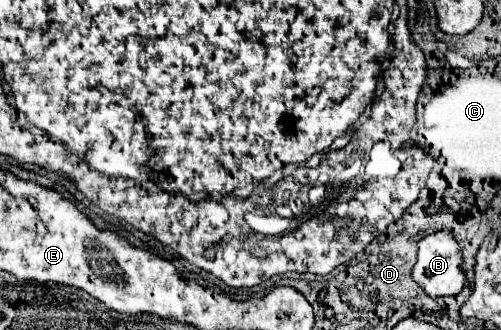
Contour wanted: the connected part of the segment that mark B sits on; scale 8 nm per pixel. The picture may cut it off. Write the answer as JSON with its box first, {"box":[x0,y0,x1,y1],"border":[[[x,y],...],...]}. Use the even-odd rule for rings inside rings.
{"box":[412,231,466,299],"border":[[[444,231],[432,233],[418,243],[418,259],[416,259],[416,265],[412,269],[412,277],[420,285],[420,289],[426,291],[432,299],[446,297],[446,295],[458,295],[462,291],[466,277],[464,277],[464,271],[460,267],[462,259],[460,259],[458,251],[460,251],[458,243]]]}

